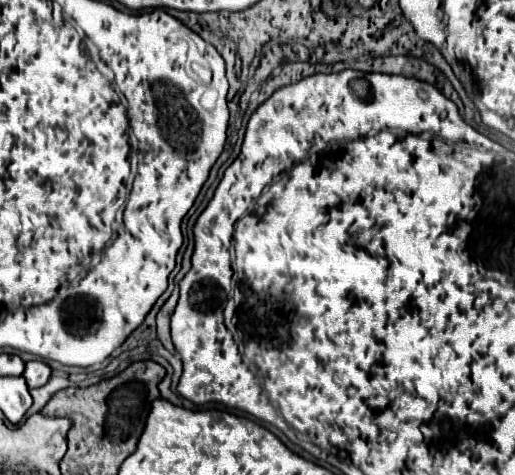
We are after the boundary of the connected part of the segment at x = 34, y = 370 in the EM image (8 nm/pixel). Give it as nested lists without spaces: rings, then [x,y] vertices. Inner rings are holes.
[[[33,360],[33,362],[25,364],[25,374],[23,376],[25,376],[29,388],[39,388],[39,386],[49,382],[51,368],[43,360]]]

